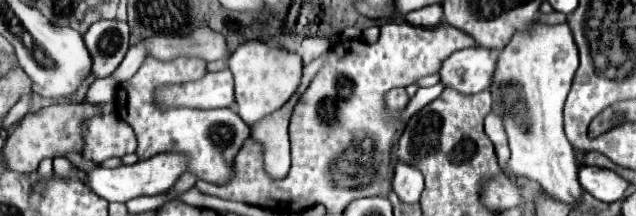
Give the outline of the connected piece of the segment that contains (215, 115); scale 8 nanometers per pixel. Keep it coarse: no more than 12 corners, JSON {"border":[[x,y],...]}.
{"border":[[146,58],[124,82],[136,156],[180,152],[226,184],[250,128],[230,108],[160,108],[156,90],[206,62]]}

